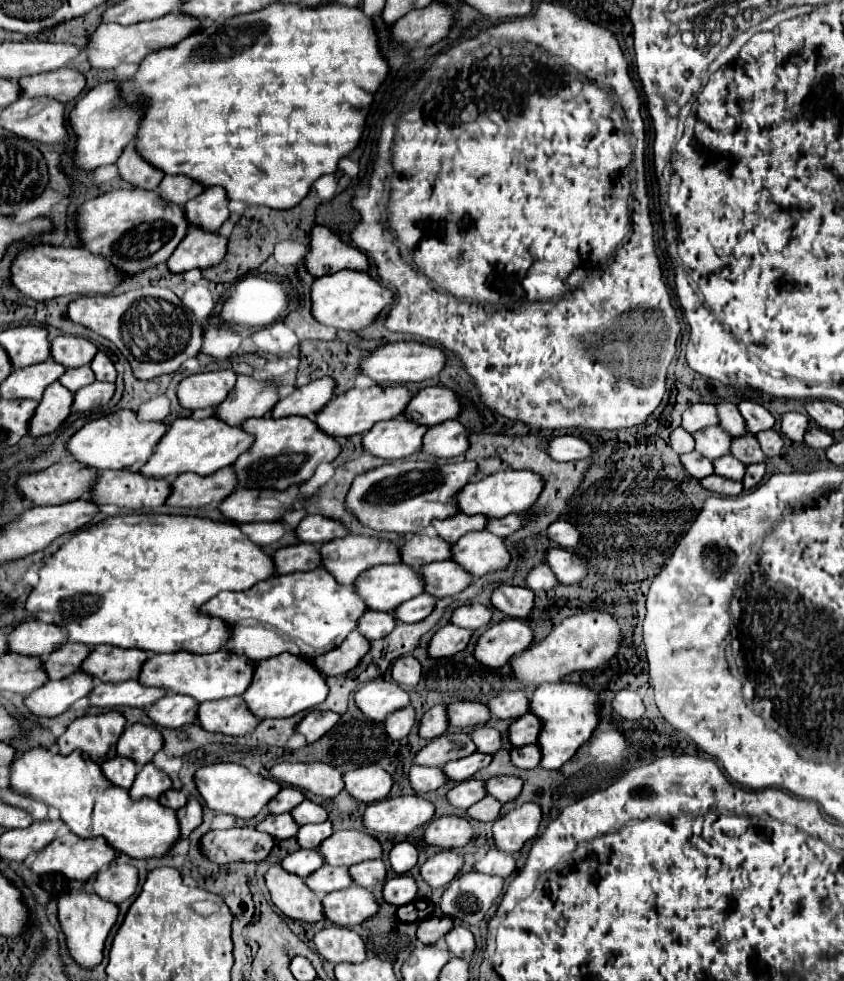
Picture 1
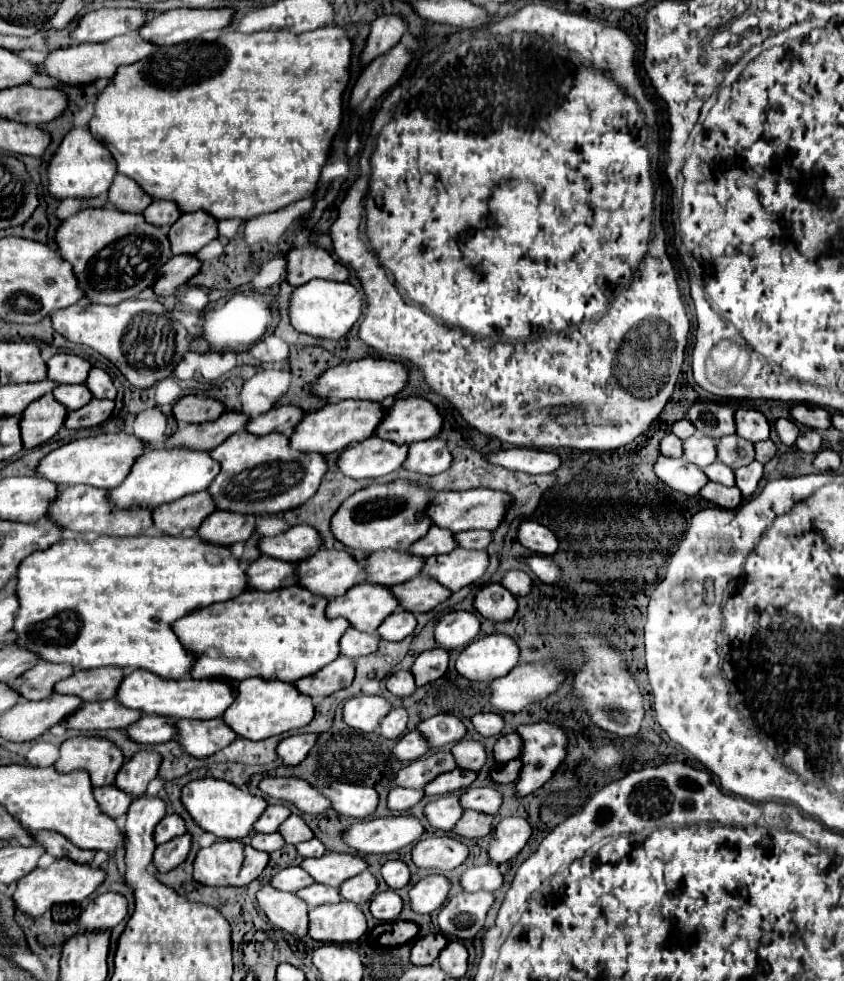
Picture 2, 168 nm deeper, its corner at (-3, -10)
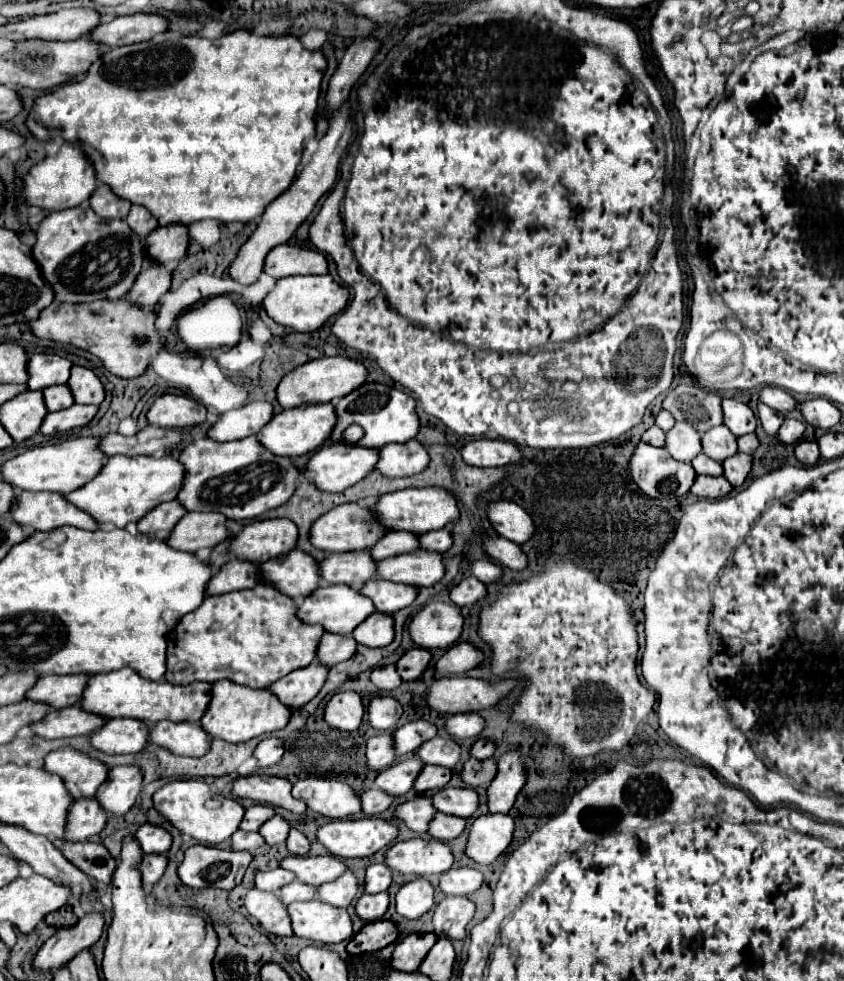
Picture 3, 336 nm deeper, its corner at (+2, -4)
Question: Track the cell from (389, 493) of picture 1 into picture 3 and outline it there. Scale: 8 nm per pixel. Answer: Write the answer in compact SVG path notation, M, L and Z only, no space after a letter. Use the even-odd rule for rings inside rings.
M347 503L339 505L325 515L321 515L313 525L311 525L311 545L327 551L327 553L339 553L339 551L363 551L371 545L375 545L381 537L385 535L383 525L375 519L375 515L357 503Z

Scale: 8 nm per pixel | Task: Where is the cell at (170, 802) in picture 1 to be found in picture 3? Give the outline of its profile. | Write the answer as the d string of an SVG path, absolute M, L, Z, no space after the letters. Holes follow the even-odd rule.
M143 823L135 835L133 835L141 847L141 851L145 855L149 853L165 853L169 847L171 847L171 835L161 829L161 827L155 827L155 825L149 825L149 823Z

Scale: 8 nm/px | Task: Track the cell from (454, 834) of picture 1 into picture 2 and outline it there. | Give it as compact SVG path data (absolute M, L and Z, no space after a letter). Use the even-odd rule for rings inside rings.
M432 835L422 839L412 849L412 861L420 869L434 869L434 871L452 871L454 867L462 865L468 857L468 847L452 837Z

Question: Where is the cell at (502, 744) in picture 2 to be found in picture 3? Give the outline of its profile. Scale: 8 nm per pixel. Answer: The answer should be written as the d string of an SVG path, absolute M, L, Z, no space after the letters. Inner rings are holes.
M477 739L471 747L471 757L475 759L489 759L495 753L495 743L489 739Z

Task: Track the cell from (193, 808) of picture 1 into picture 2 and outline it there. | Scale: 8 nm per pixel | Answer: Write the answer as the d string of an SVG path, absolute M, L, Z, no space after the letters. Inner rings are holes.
M186 833L184 837L176 837L176 841L168 841L168 845L158 845L154 851L154 863L160 873L166 873L178 867L190 853L192 835Z

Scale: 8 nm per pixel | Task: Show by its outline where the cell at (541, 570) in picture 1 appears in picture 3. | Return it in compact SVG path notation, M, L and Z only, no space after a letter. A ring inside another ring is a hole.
M475 559L475 561L471 561L471 563L469 563L469 569L471 569L471 573L473 573L479 581L483 581L483 583L499 581L499 577L501 577L501 573L503 573L499 565L495 565L493 561L487 561L487 559Z

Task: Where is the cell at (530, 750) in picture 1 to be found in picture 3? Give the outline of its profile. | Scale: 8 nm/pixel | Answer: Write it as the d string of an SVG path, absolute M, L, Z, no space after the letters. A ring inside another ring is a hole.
M471 757L469 761L463 763L461 779L469 787L487 787L491 783L491 779L495 777L495 769L497 769L497 763L493 759L477 761L477 759Z

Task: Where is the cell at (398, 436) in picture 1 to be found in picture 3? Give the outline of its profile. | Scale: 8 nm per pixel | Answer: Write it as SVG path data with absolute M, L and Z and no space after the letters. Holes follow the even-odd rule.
M325 443L317 453L311 455L311 459L305 465L303 475L305 475L305 479L313 481L313 485L319 491L339 493L339 491L345 491L347 487L355 485L367 473L371 473L377 459L379 459L379 449L367 449L367 447L359 447L359 445L349 445L349 443Z

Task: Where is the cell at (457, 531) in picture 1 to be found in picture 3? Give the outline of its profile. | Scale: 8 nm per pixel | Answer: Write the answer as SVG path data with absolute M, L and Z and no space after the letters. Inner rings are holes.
M387 531L383 539L379 539L379 543L375 543L375 547L369 547L369 555L379 561L385 557L395 557L401 553L411 553L419 549L419 537L411 535L407 531Z

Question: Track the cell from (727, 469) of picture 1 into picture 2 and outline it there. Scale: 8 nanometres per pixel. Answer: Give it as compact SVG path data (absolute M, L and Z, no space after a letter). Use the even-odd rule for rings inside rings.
M720 461L708 465L708 467L704 469L704 473L706 473L708 479L714 481L714 483L720 483L720 485L726 485L726 487L732 487L732 485L734 485L734 471L728 469L728 467L726 467L724 463L720 463Z

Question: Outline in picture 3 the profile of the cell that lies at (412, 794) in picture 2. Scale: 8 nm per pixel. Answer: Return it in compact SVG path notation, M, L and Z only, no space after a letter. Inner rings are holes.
M379 789L363 791L359 797L361 797L361 811L367 817L373 817L373 815L383 813L391 805L391 801L393 801L391 795L387 795L385 791L379 791Z

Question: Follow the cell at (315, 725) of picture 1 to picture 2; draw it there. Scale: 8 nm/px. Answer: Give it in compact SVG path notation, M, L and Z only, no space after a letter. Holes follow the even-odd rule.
M302 733L302 735L292 735L280 741L276 753L284 761L284 765L298 765L306 759L310 749L316 745L318 735L316 733Z

